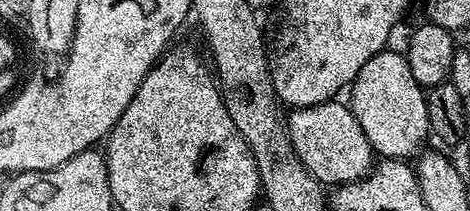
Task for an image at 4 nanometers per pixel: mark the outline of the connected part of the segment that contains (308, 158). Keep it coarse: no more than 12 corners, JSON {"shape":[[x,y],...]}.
{"shape":[[348,103],[287,116],[299,162],[325,186],[363,178],[375,153]]}

